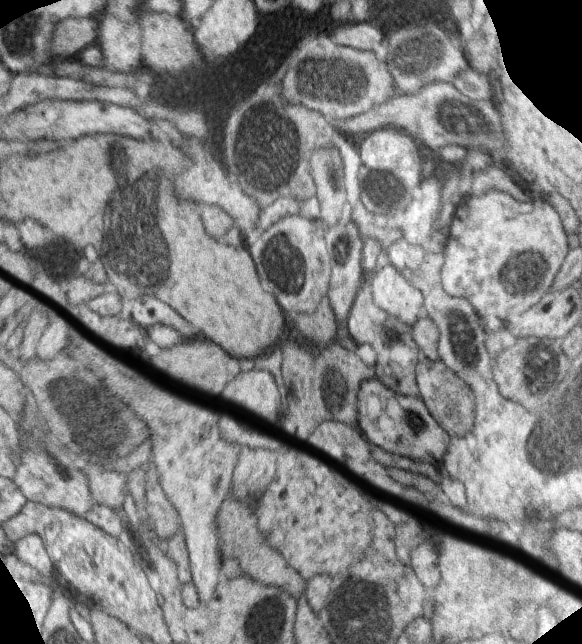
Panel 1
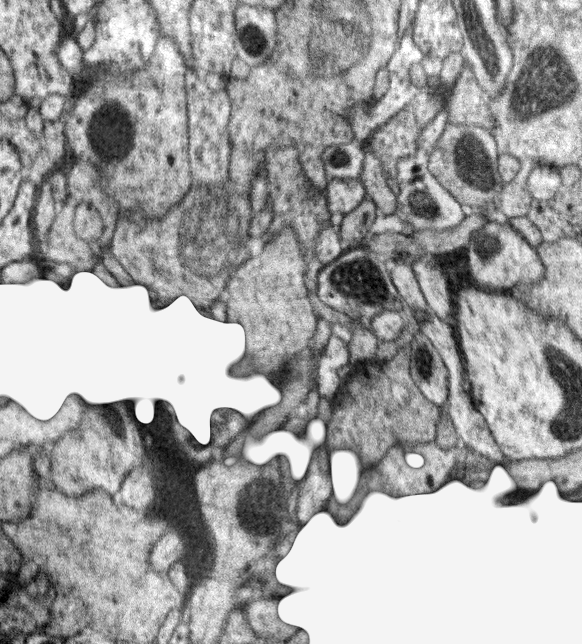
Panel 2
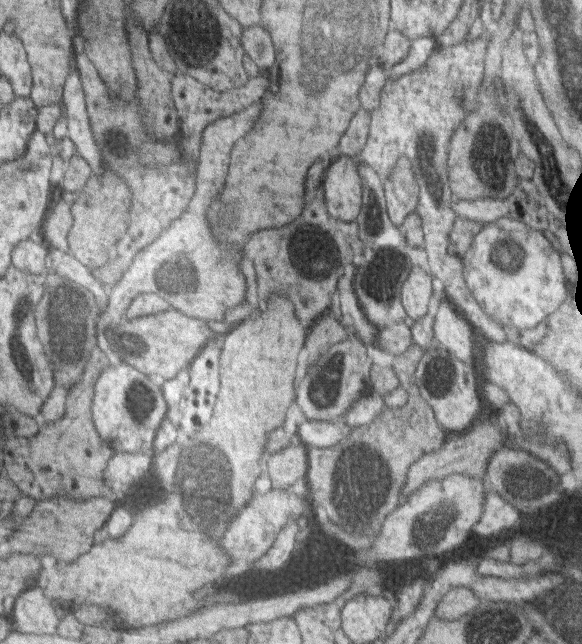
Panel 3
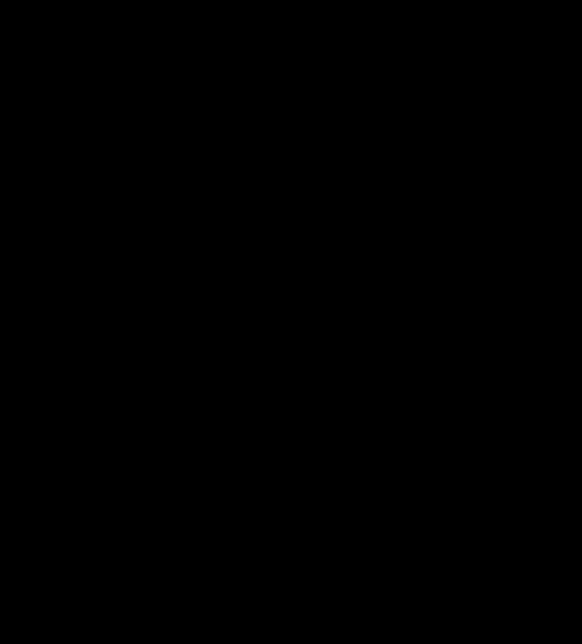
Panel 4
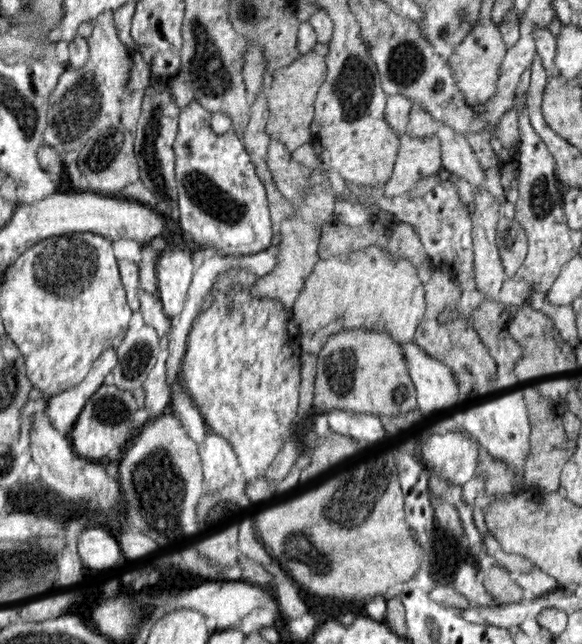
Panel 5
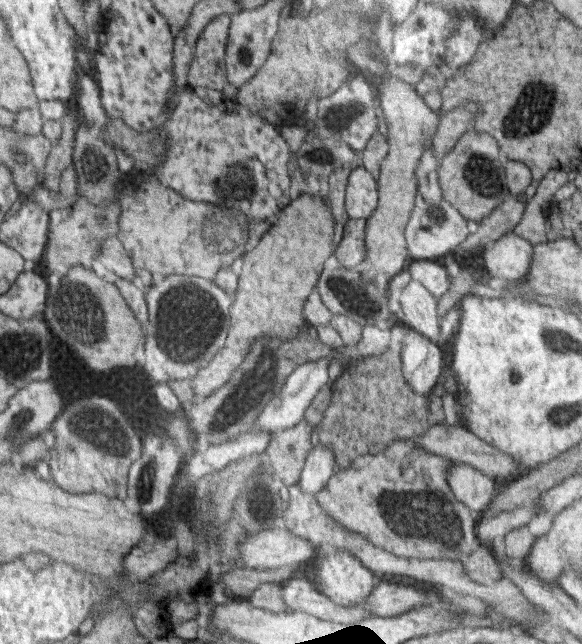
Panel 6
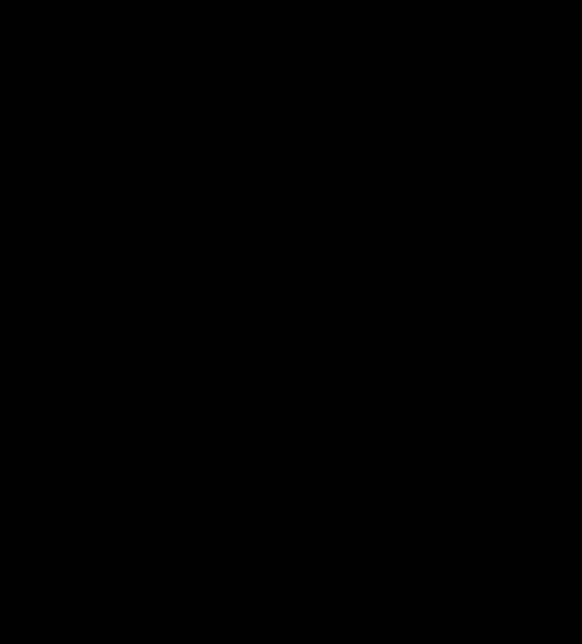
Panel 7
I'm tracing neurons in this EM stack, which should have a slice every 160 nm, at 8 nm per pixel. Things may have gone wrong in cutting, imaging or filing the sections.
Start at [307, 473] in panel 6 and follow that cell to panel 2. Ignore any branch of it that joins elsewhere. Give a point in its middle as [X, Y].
[315, 491]

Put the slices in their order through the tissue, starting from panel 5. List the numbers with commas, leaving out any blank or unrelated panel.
5, 1, 3, 2, 6

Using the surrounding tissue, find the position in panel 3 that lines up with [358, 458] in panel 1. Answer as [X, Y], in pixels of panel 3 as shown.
[301, 181]

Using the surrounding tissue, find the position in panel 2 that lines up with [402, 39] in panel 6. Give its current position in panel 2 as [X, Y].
[398, 51]

